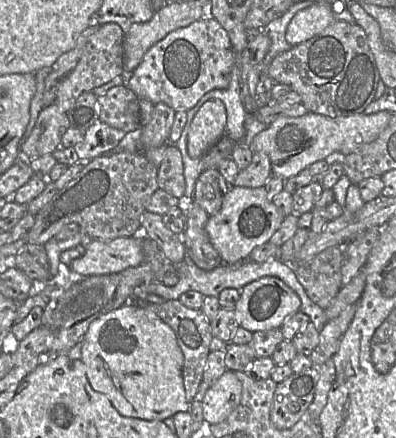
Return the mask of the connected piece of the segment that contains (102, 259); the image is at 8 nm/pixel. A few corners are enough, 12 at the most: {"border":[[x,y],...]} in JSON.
{"border":[[141,227],[131,237],[93,239],[68,267],[83,276],[142,263]]}

